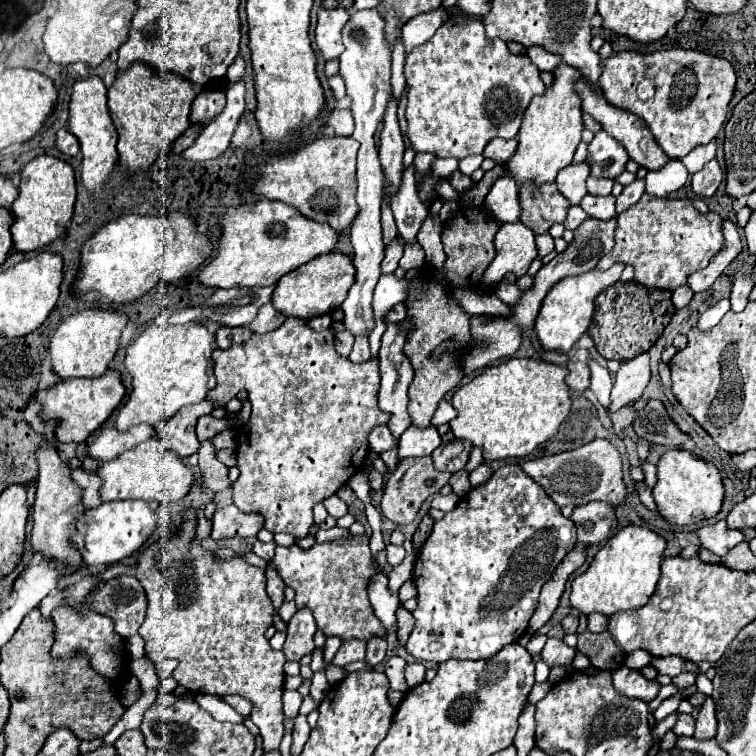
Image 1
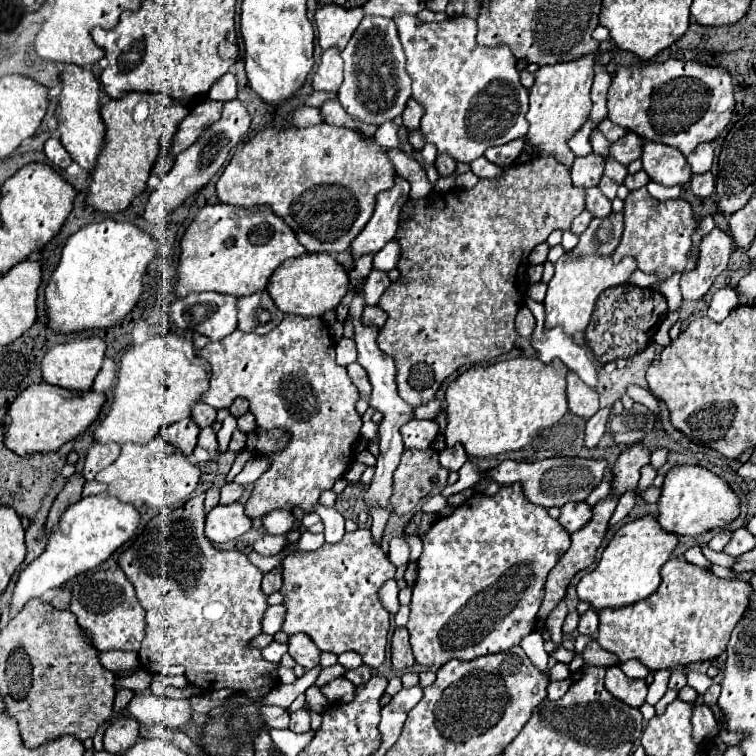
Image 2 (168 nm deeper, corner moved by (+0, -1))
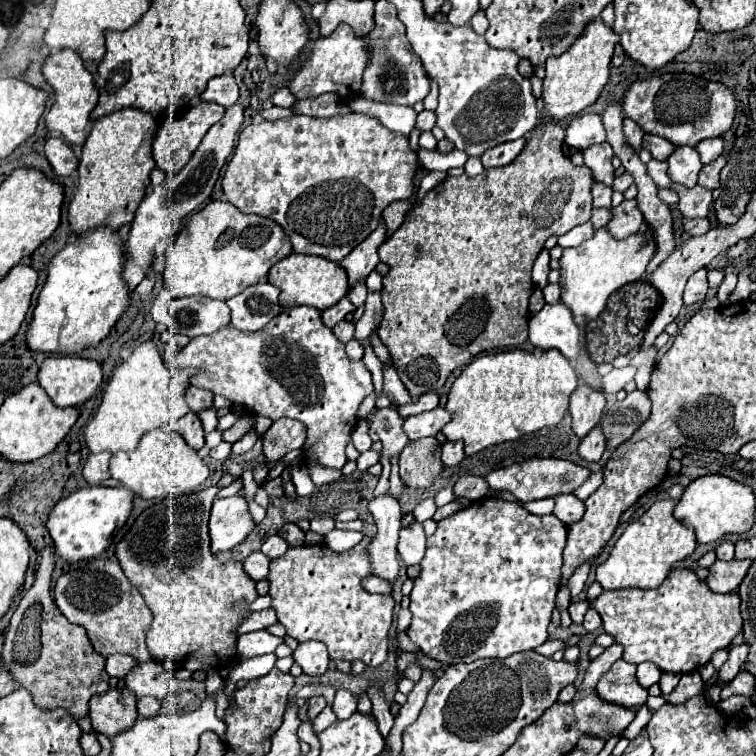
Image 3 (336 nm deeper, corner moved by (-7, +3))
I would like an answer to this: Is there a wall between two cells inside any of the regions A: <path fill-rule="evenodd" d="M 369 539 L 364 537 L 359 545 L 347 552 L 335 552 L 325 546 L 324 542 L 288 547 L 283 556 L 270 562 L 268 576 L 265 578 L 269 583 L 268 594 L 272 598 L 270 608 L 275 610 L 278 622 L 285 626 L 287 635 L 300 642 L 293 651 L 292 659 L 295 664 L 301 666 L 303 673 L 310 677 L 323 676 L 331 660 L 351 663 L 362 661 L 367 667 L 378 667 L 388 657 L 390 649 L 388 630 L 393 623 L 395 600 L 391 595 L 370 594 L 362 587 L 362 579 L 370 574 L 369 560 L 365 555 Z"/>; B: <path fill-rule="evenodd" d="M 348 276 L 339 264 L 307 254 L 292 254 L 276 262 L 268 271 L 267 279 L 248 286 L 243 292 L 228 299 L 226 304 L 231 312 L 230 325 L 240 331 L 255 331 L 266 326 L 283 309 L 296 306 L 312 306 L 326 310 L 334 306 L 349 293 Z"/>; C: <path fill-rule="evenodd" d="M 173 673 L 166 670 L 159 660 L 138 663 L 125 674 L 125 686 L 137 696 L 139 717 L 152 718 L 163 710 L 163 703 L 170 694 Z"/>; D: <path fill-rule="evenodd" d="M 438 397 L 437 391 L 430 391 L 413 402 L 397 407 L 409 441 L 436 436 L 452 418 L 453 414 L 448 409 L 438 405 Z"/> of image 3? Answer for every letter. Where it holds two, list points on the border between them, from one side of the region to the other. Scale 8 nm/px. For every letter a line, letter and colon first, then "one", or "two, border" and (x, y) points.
A: two, border (300, 643), (309, 640), (320, 641), (327, 650), (330, 660)
B: two, border (266, 281), (269, 281), (278, 289), (278, 303), (282, 309)
C: two, border (137, 698), (140, 696), (152, 696), (157, 697), (163, 702)
D: two, border (439, 405), (421, 412), (403, 419)

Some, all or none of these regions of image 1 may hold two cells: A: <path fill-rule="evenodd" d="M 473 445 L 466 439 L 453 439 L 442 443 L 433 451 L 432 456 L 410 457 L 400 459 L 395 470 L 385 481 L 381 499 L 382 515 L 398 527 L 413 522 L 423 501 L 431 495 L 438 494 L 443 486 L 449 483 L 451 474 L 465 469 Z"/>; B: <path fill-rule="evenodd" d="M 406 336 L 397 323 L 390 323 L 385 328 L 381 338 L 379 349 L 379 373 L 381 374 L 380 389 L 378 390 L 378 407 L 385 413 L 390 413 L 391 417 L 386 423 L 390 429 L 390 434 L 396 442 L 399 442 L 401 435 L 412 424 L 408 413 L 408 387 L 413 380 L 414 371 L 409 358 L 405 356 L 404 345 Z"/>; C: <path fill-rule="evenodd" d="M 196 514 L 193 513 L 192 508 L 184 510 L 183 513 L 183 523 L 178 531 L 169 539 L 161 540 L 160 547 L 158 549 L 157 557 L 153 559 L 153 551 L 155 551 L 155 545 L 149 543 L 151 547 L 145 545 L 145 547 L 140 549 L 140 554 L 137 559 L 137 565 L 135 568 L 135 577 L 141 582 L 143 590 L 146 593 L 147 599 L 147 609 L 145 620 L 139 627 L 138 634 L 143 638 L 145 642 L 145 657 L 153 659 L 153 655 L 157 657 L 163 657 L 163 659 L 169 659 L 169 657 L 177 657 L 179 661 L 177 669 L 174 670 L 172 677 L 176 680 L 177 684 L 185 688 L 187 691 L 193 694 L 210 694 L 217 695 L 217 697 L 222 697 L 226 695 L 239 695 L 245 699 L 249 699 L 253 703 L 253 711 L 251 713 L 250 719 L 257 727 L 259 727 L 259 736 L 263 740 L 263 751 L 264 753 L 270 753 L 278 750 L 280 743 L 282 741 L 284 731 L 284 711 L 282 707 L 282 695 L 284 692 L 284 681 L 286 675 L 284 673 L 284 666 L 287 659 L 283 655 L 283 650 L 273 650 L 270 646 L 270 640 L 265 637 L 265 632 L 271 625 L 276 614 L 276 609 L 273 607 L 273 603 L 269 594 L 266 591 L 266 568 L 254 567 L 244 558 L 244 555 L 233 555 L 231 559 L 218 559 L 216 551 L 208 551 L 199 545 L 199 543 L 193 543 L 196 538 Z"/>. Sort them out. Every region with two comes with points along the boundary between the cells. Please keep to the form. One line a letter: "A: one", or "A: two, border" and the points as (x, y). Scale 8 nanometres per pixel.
A: two, border (432, 456), (433, 465), (438, 470), (452, 473)
B: one
C: one

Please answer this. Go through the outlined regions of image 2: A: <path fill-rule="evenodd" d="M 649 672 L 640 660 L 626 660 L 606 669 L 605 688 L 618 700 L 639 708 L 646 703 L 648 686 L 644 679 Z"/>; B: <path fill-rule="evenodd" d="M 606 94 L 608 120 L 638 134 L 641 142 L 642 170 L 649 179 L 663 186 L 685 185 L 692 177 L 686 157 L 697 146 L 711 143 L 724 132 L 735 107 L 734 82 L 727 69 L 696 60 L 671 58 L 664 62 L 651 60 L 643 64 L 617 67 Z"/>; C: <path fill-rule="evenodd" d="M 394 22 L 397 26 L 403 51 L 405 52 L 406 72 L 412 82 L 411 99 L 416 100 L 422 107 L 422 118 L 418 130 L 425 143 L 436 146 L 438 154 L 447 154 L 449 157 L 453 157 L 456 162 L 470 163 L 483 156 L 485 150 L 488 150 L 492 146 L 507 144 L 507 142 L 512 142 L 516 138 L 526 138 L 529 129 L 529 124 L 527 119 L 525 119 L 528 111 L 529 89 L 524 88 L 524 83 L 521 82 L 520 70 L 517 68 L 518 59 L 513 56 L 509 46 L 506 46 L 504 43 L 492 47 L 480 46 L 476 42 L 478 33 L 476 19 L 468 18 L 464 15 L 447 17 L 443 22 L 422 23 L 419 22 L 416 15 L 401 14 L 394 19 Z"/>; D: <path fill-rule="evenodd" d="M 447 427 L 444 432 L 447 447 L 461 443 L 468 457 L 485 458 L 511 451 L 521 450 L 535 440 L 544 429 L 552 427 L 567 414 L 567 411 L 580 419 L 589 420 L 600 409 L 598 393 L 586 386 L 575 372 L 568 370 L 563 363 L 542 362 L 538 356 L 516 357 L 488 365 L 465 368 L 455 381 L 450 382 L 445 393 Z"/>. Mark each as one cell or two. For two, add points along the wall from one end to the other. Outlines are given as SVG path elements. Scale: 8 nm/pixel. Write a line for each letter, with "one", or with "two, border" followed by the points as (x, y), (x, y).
A: two, border (618, 665), (628, 676), (643, 679)
B: two, border (640, 137), (665, 143), (678, 149), (686, 156)
C: one
D: two, border (570, 371), (565, 377), (568, 410)

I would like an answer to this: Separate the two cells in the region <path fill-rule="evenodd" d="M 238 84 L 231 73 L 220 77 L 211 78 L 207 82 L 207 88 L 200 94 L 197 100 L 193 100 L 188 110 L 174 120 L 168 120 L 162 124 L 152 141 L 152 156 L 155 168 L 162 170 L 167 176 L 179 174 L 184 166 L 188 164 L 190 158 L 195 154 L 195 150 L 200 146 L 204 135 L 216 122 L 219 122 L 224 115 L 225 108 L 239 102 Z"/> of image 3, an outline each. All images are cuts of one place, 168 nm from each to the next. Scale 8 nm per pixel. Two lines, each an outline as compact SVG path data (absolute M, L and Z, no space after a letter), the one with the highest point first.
M231 72L220 77L211 78L207 82L206 90L198 98L202 99L202 101L214 102L228 108L239 102L240 92Z
M193 100L188 110L174 120L168 120L162 124L152 141L152 156L155 168L162 170L167 176L179 174L184 166L188 164L190 158L195 154L195 150L200 146L204 135L216 122L219 122L224 115L225 106L214 102Z

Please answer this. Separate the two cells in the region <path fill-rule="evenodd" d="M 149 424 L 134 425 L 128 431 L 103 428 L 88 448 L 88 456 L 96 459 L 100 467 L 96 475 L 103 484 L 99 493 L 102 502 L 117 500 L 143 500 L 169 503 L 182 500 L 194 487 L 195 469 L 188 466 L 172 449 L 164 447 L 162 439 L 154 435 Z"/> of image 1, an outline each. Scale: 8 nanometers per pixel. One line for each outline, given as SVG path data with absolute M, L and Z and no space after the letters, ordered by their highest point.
M145 423L134 425L125 432L117 431L117 428L103 428L89 445L88 456L100 464L105 464L124 451L149 440L154 434L153 428Z
M153 435L116 459L100 464L96 475L103 482L99 490L102 502L143 500L162 504L170 501L178 503L188 495L194 487L196 471L172 449L165 448L160 437Z

